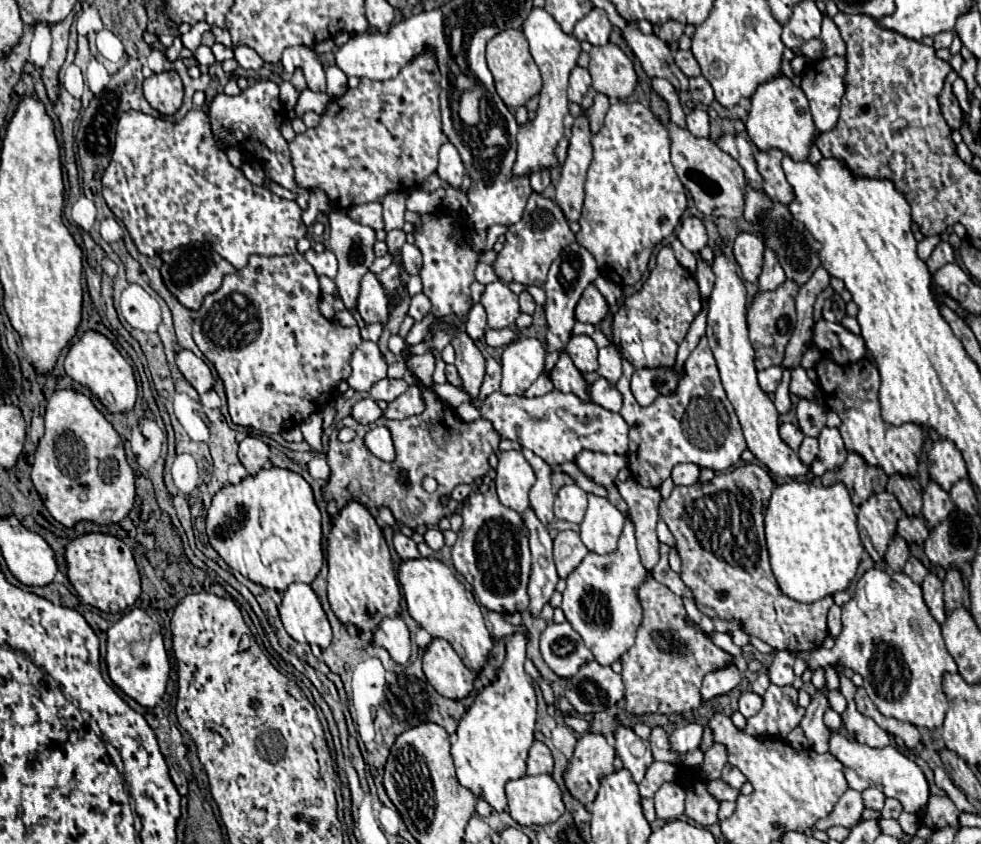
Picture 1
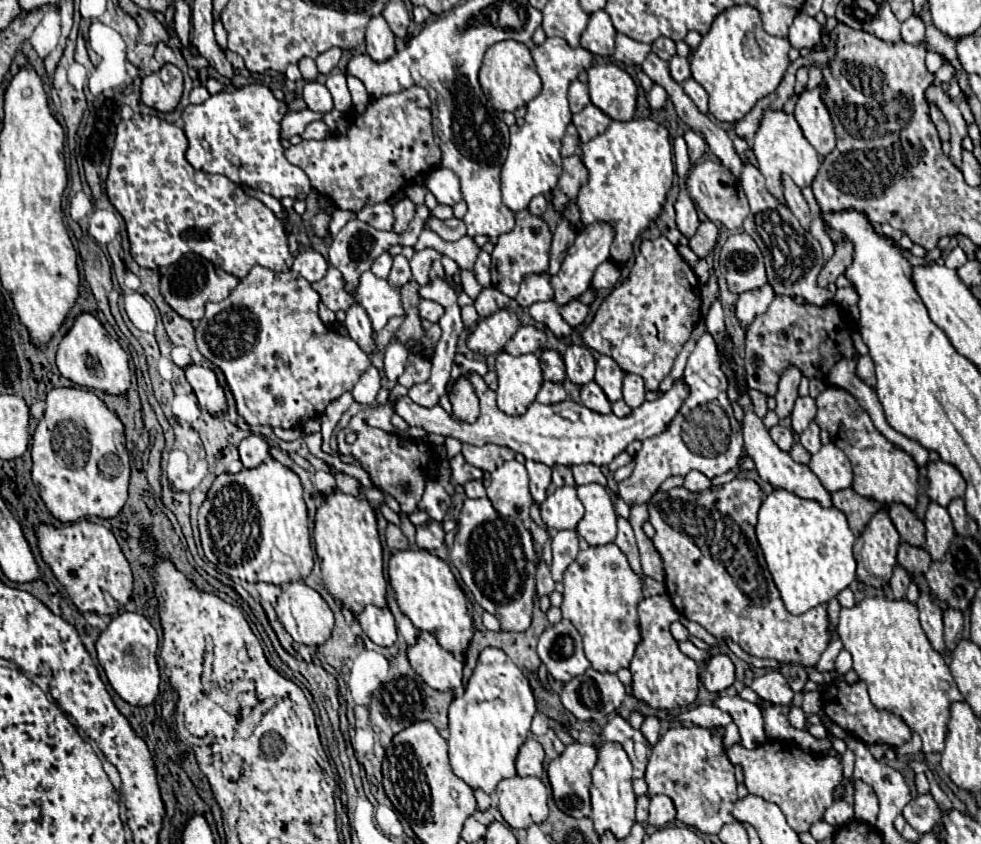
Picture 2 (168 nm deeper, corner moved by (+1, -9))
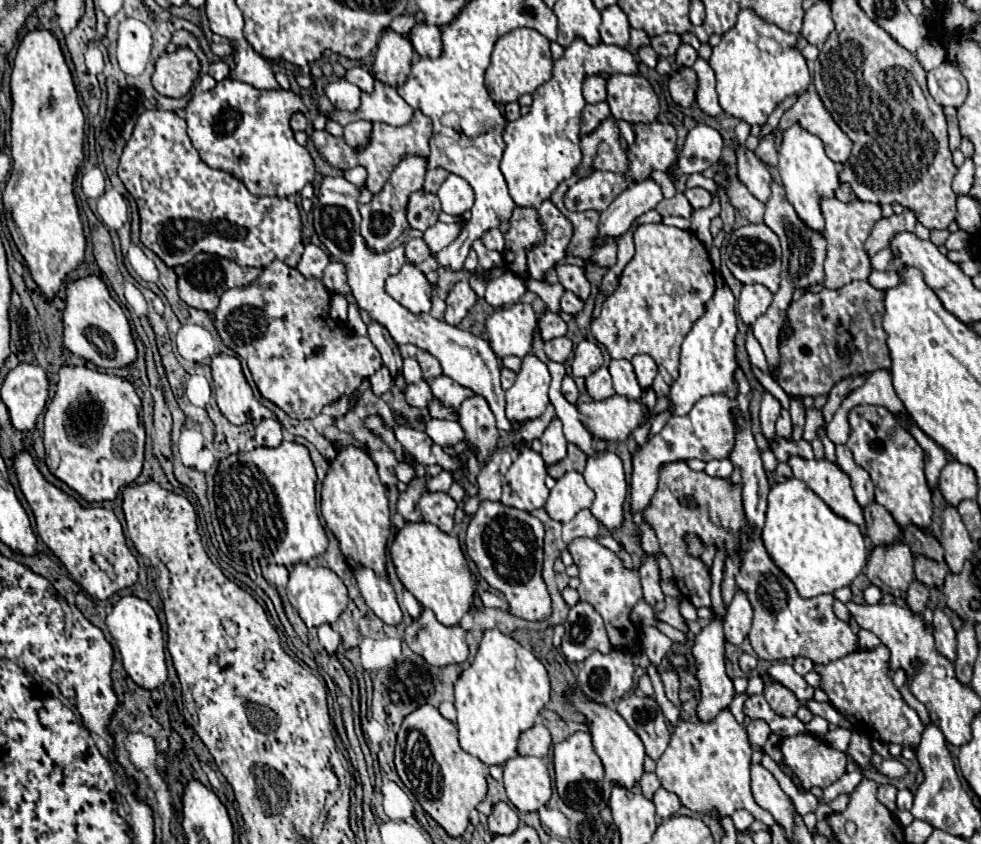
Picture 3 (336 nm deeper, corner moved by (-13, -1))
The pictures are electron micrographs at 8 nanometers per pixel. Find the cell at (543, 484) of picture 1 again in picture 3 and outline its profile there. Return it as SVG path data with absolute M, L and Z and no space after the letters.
M556 416L552 418L552 422L544 430L544 434L540 436L540 442L542 442L540 454L546 462L546 466L560 462L566 456L566 438L562 434L562 422Z

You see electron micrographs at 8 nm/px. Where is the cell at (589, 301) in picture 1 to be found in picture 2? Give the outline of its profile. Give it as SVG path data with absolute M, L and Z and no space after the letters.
M572 300L570 304L566 304L566 306L560 308L560 314L562 314L562 318L564 318L572 328L578 328L578 326L582 326L582 324L586 322L586 318L588 318L588 314L590 314L590 308L588 308L586 304L582 304L580 300Z

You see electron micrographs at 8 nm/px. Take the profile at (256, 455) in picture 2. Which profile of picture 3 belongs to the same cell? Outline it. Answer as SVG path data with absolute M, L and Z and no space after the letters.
M264 418L256 426L256 436L254 436L258 446L268 446L274 448L282 442L282 424L276 418Z

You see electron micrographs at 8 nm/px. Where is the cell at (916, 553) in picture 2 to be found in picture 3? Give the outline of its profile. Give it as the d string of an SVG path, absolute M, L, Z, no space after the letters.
M916 556L914 570L916 570L916 580L924 582L924 586L928 586L928 588L942 588L944 578L948 574L946 562L938 564L938 562L924 558L924 556Z

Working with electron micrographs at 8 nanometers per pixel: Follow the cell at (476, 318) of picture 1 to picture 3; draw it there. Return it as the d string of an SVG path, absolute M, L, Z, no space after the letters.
M508 272L508 274L502 274L502 276L488 282L484 298L490 306L500 308L506 304L516 304L524 292L526 292L524 282L516 274Z

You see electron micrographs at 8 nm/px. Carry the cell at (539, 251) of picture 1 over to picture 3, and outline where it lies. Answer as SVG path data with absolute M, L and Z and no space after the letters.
M516 208L510 218L510 230L506 232L506 248L502 258L510 272L524 276L528 272L526 250L542 242L542 228L538 212L532 208Z

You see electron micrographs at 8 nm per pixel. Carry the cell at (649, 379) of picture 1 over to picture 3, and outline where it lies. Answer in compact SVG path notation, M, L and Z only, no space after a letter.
M638 354L630 362L634 366L634 372L638 376L640 386L642 388L650 388L652 386L652 380L656 376L656 362L648 354Z

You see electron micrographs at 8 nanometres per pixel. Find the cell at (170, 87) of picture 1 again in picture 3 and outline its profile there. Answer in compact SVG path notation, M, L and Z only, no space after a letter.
M176 48L174 52L164 52L156 60L152 84L162 96L180 98L192 88L198 72L200 64L196 54L190 48Z

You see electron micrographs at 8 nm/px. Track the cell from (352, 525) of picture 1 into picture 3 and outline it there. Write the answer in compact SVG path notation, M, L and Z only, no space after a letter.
M340 446L322 480L320 512L326 526L340 542L340 550L350 566L364 564L378 576L386 576L386 544L390 536L390 512L386 486L380 482L376 464L366 450L356 446Z

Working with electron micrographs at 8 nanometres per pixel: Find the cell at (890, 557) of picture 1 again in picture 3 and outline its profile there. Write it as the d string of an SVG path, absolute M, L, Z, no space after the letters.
M914 580L912 586L908 588L906 604L910 606L910 610L914 614L922 614L926 610L926 606L928 606L928 588L924 584L920 584L918 580Z

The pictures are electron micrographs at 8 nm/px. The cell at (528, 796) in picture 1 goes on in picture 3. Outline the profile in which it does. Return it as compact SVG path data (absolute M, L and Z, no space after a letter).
M514 756L504 764L504 788L508 800L522 812L546 806L552 794L546 762L536 756Z

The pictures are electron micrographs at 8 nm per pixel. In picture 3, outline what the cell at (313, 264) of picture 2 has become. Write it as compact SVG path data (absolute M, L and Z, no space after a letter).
M308 244L304 248L304 254L296 266L296 270L304 276L304 278L322 278L324 276L324 268L328 266L330 258L326 256L326 252L314 244Z

